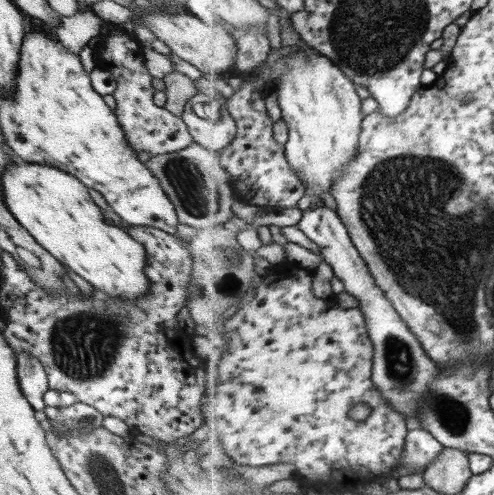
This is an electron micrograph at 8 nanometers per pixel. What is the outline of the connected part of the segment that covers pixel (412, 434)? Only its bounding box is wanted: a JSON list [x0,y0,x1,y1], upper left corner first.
[398,429,443,473]

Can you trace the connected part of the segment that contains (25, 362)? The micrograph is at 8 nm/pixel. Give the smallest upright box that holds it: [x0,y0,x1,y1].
[16,353,48,411]

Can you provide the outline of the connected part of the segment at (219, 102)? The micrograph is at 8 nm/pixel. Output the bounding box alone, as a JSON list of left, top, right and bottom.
[182,88,238,151]

